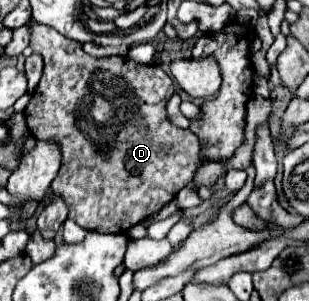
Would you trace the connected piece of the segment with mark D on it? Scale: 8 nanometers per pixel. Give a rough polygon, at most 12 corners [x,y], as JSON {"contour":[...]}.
{"contour":[[34,20],[24,118],[52,192],[118,234],[202,166],[156,64],[94,58]]}

